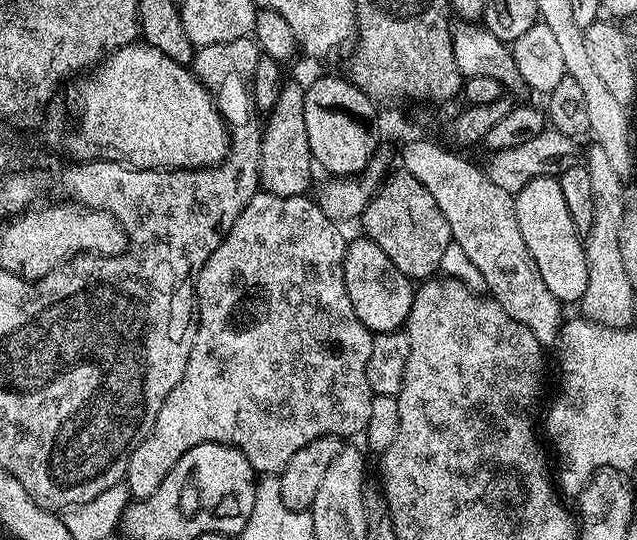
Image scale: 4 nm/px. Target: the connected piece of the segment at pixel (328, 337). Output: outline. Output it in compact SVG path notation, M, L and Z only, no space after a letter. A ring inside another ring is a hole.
M262 191L253 195L249 203L245 203L245 211L237 215L233 227L223 237L223 242L209 255L205 267L201 267L195 283L195 300L197 302L197 324L193 329L193 340L189 351L189 363L185 363L185 375L169 391L165 403L161 403L161 411L157 411L157 423L153 423L153 431L137 448L127 464L127 476L125 484L127 492L132 498L142 499L153 495L157 487L169 475L169 471L193 447L197 447L206 441L215 441L218 445L231 445L239 449L249 459L249 463L259 475L278 475L289 463L289 459L305 443L313 443L318 437L337 437L348 439L354 433L362 434L369 423L369 411L371 410L372 392L369 387L369 379L365 379L365 367L371 350L373 334L357 319L357 311L353 311L353 303L349 303L349 291L345 291L345 279L343 278L343 260L347 250L348 238L338 224L330 221L323 208L310 196L302 197L278 197L272 193Z

